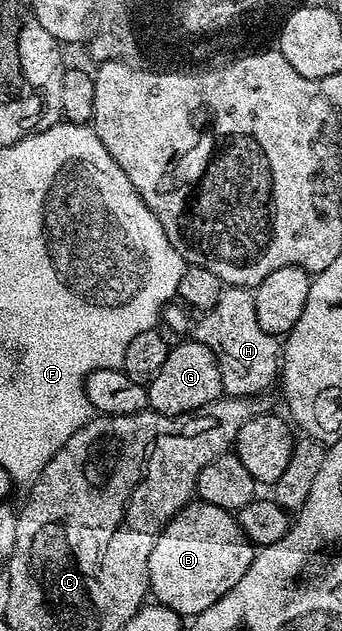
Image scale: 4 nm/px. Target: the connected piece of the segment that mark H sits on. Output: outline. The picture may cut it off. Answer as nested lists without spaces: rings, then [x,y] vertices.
[[[236,289],[223,290],[222,297],[214,304],[212,312],[209,312],[206,318],[206,329],[211,336],[211,342],[214,347],[218,347],[218,351],[222,351],[222,363],[218,368],[223,392],[230,397],[262,395],[265,387],[273,379],[275,382],[279,374],[280,343],[275,336],[260,329],[260,321],[256,321],[253,298]]]

